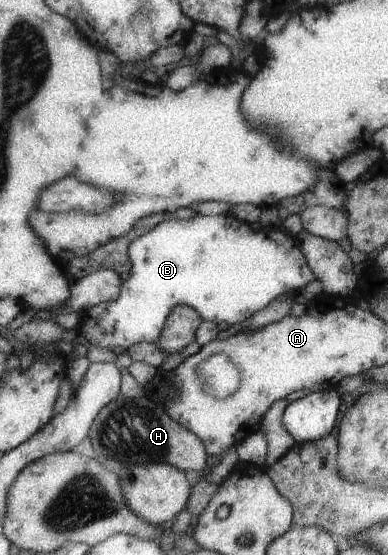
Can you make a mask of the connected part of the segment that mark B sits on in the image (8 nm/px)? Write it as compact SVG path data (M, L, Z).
M229 211L213 215L195 214L187 221L161 221L151 231L137 237L127 251L127 257L131 261L131 276L120 283L117 299L106 307L93 307L79 313L77 331L89 345L120 347L126 350L141 341L156 342L168 313L177 304L192 307L202 320L215 322L216 325L227 323L229 327L245 321L256 311L263 309L272 299L279 297L279 294L297 296L312 279L316 279L301 249L285 231L270 227L256 227L251 230L247 223L231 217Z

